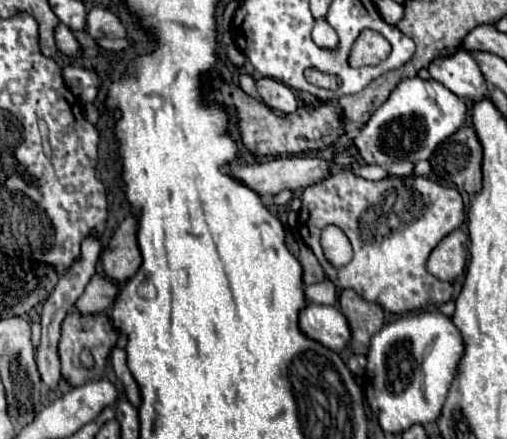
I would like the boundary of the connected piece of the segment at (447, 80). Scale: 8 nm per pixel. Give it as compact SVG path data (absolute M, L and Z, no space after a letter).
M460 49L456 55L446 59L436 59L428 67L432 79L440 81L446 89L456 93L460 99L482 101L490 95L486 79L476 63L476 59L466 51Z

